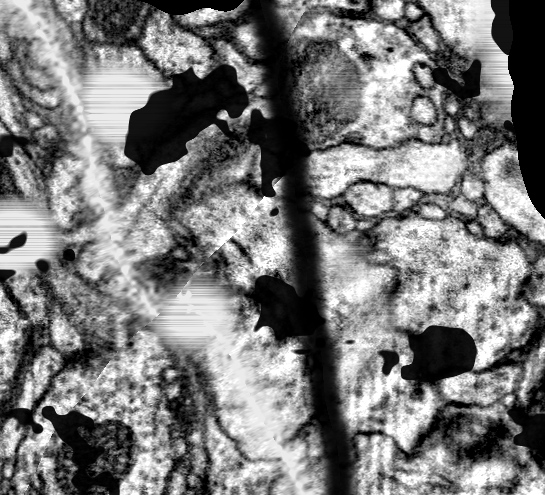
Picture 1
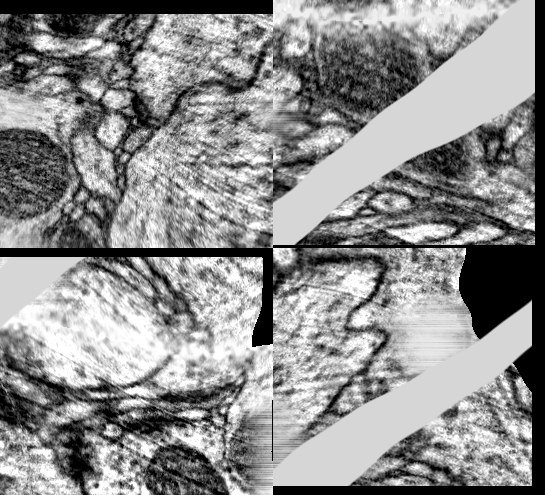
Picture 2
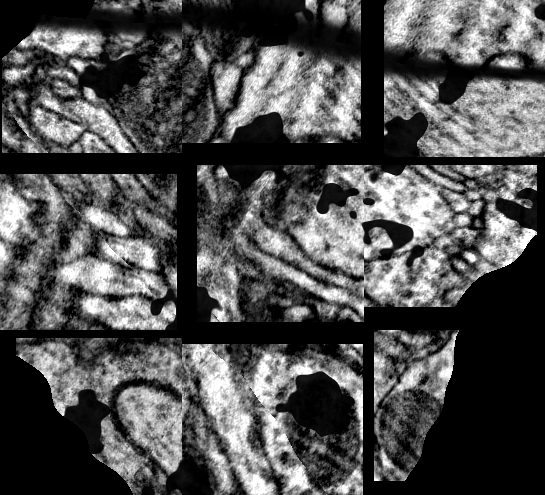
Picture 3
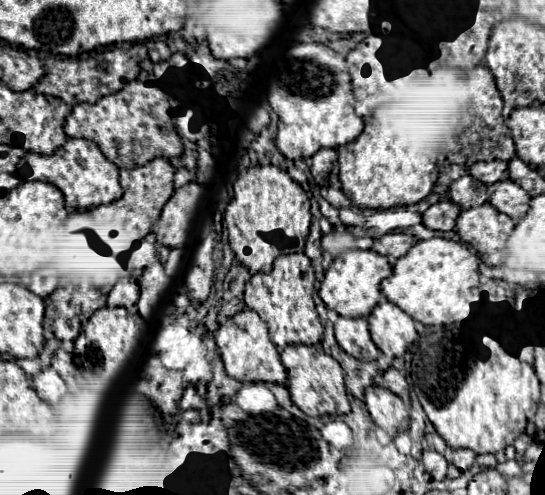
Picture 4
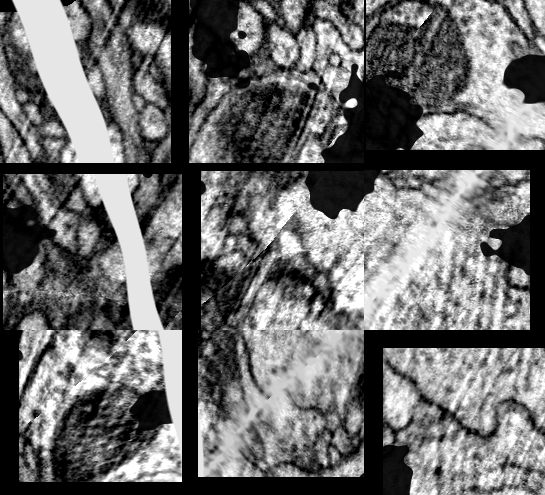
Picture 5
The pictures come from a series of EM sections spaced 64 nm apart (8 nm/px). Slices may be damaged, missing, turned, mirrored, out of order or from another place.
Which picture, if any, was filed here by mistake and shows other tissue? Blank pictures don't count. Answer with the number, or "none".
4

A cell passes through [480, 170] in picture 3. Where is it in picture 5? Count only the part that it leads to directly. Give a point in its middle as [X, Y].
[427, 415]

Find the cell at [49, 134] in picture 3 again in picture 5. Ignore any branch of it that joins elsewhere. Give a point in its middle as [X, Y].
[147, 81]

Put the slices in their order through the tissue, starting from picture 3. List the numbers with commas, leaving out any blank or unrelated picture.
3, 2, 5, 1

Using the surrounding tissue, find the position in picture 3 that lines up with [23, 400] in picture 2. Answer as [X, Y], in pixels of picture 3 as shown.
[254, 227]

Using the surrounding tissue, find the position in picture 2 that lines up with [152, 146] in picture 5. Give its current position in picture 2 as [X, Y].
[419, 200]

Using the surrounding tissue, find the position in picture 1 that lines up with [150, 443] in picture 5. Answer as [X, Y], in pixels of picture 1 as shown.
[127, 479]

